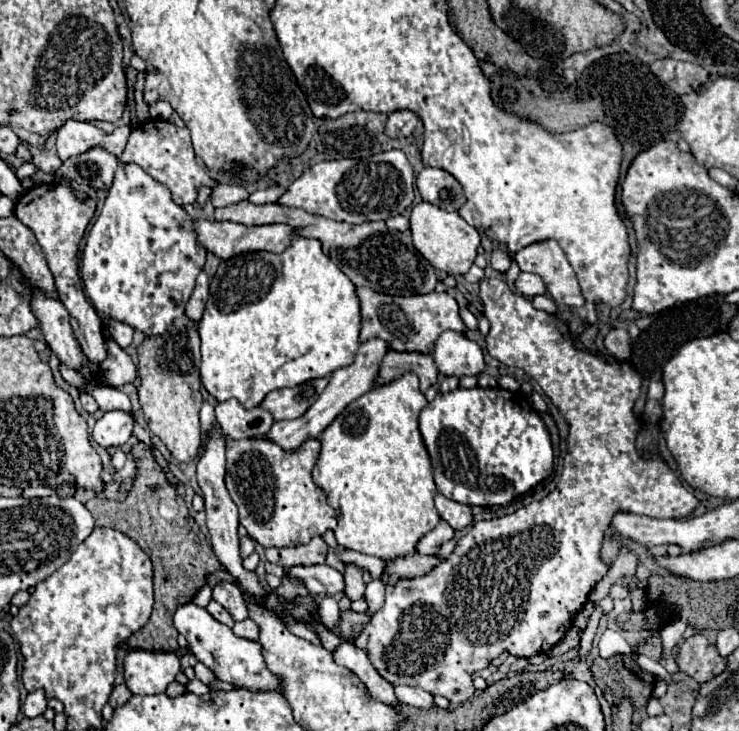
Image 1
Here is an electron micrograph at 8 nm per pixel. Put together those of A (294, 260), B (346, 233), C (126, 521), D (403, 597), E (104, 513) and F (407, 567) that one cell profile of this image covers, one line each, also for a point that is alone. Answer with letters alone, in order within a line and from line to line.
A
B
C E
D
F

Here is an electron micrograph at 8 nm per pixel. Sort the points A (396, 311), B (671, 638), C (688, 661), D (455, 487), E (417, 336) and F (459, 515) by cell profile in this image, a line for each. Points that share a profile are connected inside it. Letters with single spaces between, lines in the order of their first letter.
A E
B
C
D
F

